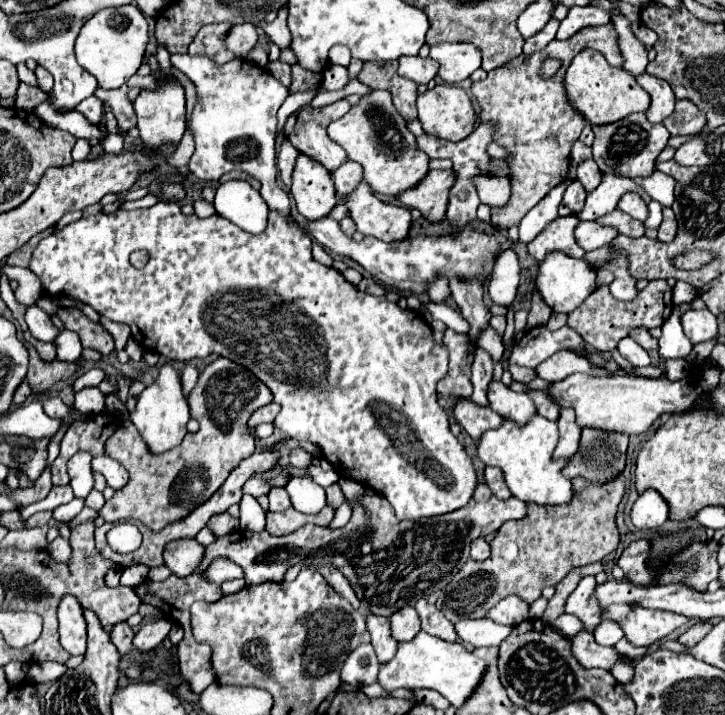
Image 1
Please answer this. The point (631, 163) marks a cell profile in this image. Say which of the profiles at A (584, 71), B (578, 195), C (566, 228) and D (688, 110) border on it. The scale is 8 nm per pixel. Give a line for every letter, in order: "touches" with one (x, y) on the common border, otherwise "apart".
A: touches (625, 116)
B: apart
C: apart
D: touches (667, 129)

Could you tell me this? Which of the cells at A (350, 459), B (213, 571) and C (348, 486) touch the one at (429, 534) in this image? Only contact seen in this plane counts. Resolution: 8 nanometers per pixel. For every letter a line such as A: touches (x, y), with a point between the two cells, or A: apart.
A: touches (425, 516)
B: touches (211, 562)
C: touches (357, 499)

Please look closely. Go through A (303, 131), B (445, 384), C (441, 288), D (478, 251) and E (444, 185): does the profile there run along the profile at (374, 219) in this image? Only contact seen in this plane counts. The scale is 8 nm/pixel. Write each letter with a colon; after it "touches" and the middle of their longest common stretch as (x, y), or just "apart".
A: apart
B: apart
C: apart
D: touches (386, 241)
E: touches (403, 205)

